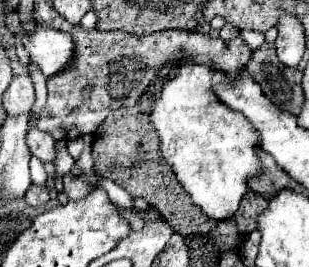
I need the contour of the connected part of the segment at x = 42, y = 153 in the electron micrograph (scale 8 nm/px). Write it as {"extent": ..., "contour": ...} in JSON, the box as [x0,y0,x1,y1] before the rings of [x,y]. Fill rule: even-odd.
{"extent":[27,128,55,162],"contour":[[[33,128],[27,134],[27,144],[31,148],[31,154],[37,156],[41,162],[53,162],[55,160],[55,140],[49,134]]]}

